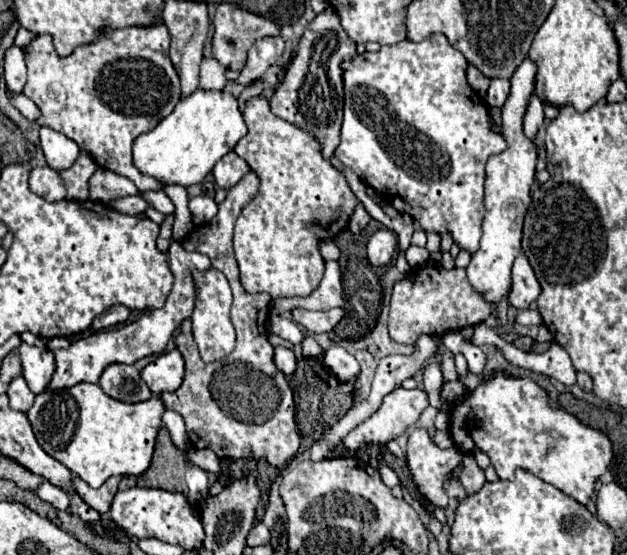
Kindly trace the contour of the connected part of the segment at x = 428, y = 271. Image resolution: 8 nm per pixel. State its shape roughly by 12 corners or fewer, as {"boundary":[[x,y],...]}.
{"boundary":[[426,263],[394,283],[388,333],[414,345],[486,321],[466,269]]}

